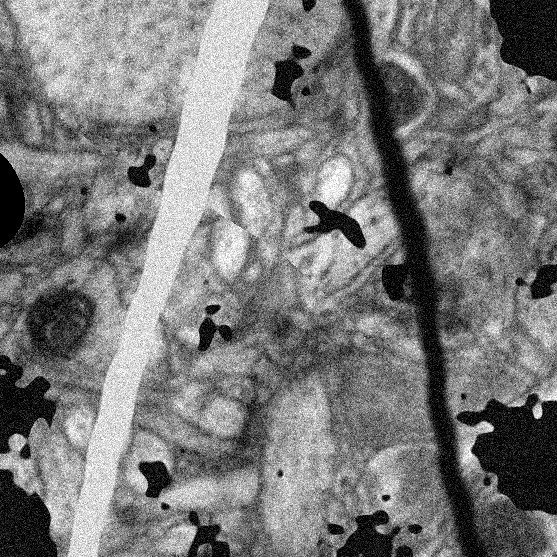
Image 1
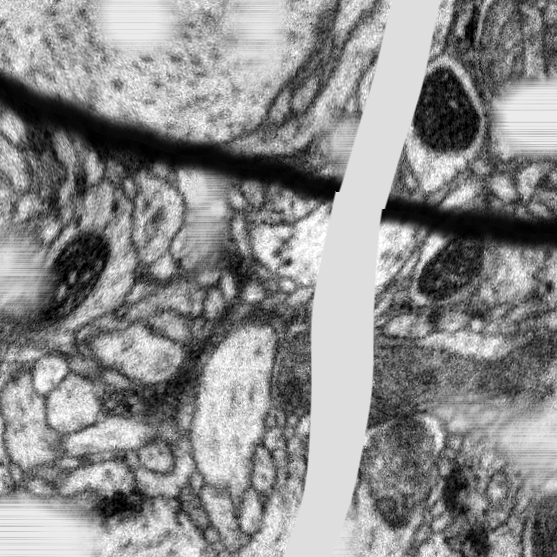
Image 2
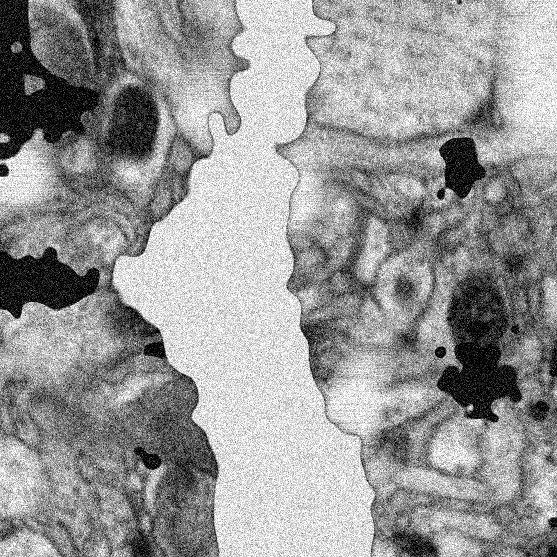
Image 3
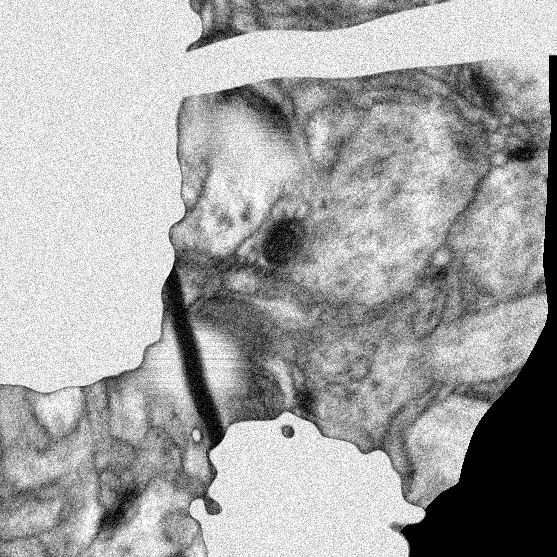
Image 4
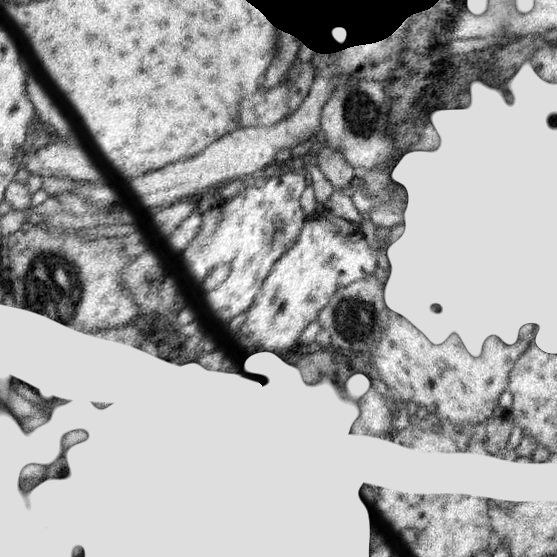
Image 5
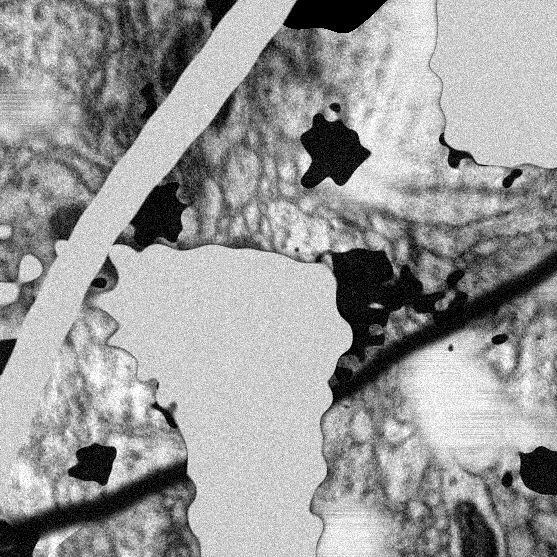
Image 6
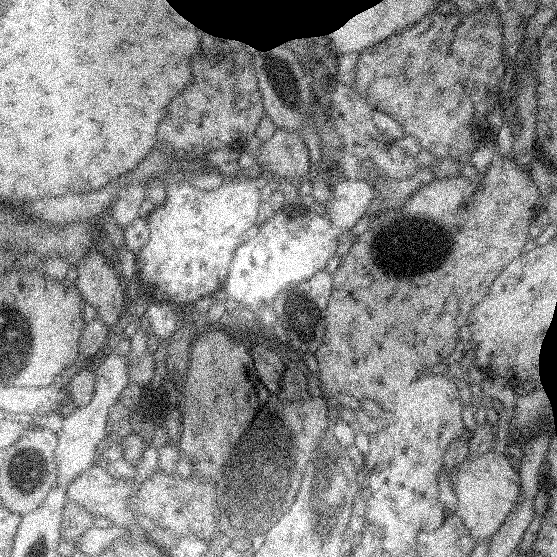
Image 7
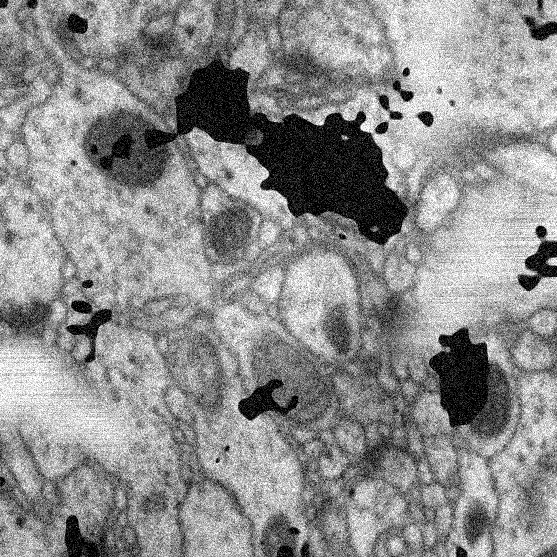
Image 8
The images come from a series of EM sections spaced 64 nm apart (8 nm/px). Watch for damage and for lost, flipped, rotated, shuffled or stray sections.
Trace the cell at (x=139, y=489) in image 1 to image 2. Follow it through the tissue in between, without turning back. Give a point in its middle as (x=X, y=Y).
(x=73, y=406)

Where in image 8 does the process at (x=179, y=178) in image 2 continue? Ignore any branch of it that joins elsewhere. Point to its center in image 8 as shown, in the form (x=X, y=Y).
(x=439, y=197)

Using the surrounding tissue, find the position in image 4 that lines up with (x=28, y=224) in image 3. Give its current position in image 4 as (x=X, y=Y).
(x=431, y=114)

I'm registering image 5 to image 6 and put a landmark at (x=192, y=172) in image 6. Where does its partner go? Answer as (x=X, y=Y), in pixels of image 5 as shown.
(x=384, y=159)

